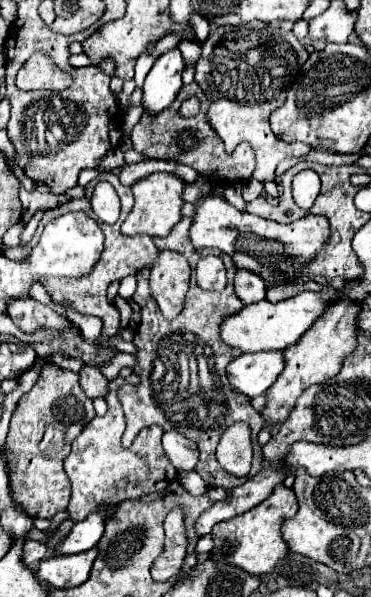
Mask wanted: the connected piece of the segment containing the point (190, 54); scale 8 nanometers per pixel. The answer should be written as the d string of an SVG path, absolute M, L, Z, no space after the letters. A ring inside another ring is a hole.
M184 40L178 44L182 56L184 56L184 66L194 66L200 58L200 44L198 42L190 42L190 40Z

